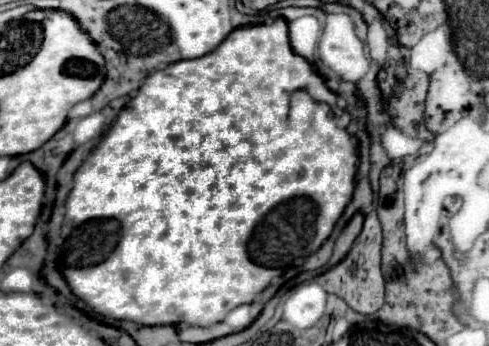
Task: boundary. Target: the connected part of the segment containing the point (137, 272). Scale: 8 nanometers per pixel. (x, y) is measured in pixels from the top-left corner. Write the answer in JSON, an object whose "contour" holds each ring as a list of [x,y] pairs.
{"contour":[[[276,18],[272,24],[236,28],[214,52],[194,60],[180,60],[168,64],[164,70],[152,72],[130,104],[120,110],[118,120],[100,146],[74,174],[74,188],[66,200],[66,224],[62,228],[68,250],[60,262],[68,286],[98,314],[114,320],[132,320],[142,326],[178,322],[210,326],[222,322],[236,306],[254,302],[256,294],[260,294],[272,278],[284,274],[284,270],[292,266],[294,256],[306,258],[326,242],[336,220],[352,200],[360,156],[348,130],[338,126],[338,116],[342,116],[342,112],[344,110],[338,108],[338,94],[326,86],[326,80],[316,74],[306,58],[292,50],[284,18]]]}

